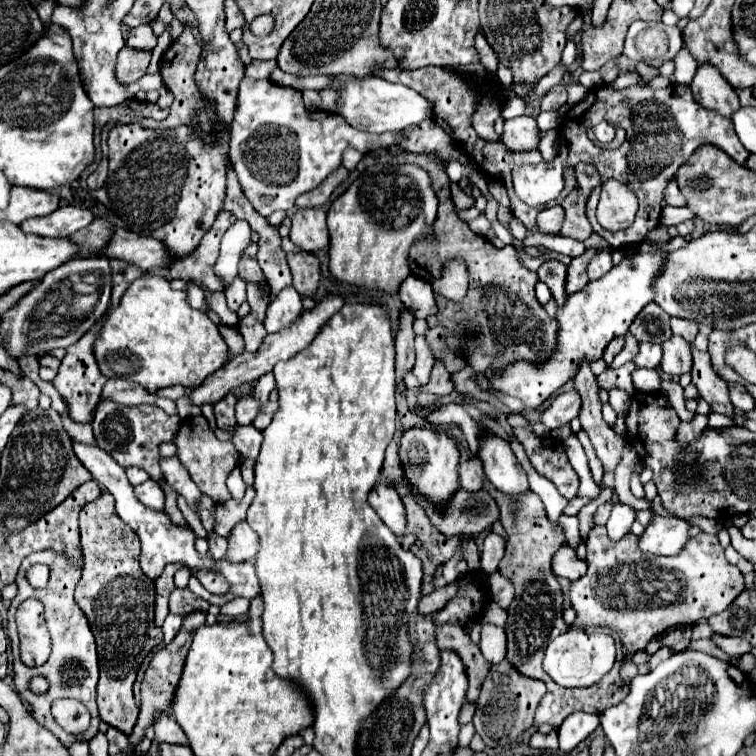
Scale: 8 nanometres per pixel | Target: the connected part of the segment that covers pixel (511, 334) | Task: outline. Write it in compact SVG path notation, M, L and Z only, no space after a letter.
M405 153L397 157L389 157L389 155L377 157L377 159L365 157L361 165L367 167L371 161L391 163L391 165L413 163L429 173L433 191L437 193L439 211L433 227L437 243L429 243L421 239L417 241L417 245L411 247L409 251L411 273L433 283L435 279L441 277L441 271L447 261L461 259L467 265L467 273L469 273L467 295L461 301L449 301L437 293L435 301L437 301L439 313L433 317L429 327L433 325L445 327L449 331L449 337L445 337L447 347L451 351L457 351L473 371L485 373L485 369L505 369L505 365L513 361L531 361L531 363L547 361L553 355L553 349L557 345L557 321L551 319L535 299L537 273L523 267L515 247L505 245L503 249L495 249L489 239L473 233L467 227L467 223L455 215L453 203L449 201L451 181L445 169L435 159L427 155Z

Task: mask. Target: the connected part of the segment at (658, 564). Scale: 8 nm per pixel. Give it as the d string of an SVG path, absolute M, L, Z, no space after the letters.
M593 527L587 541L587 563L589 571L581 579L571 583L571 605L577 611L575 625L577 629L587 627L607 627L621 637L621 643L627 651L643 651L647 643L659 635L663 635L671 627L691 627L699 619L707 619L725 611L741 593L743 593L743 575L737 567L727 563L723 555L723 547L719 545L715 535L699 533L693 537L681 555L661 557L649 555L639 549L639 537L627 533L619 543L611 543L607 539L605 527Z

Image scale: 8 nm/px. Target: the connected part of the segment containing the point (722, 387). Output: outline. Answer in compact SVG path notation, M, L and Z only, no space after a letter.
M693 349L693 371L691 371L691 375L693 375L693 383L699 389L699 395L703 395L703 399L709 403L711 411L735 419L735 409L733 409L733 403L729 401L729 387L711 369L711 359L709 359L707 351Z

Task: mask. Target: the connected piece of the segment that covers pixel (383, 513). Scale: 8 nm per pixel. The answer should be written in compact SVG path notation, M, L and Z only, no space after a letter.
M381 481L375 485L375 489L369 493L369 503L371 507L377 511L377 515L381 517L381 521L397 535L401 537L405 533L407 527L407 515L405 515L405 507L403 501L399 497L399 493L393 487L383 485Z

